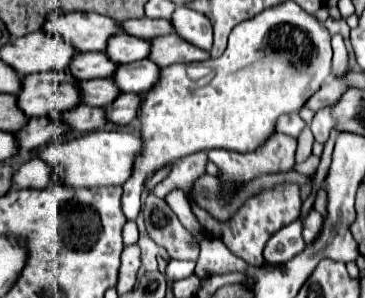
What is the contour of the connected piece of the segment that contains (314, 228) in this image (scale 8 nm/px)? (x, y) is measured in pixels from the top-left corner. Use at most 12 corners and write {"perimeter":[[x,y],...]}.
{"perimeter":[[312,209],[302,219],[302,237],[310,245],[322,229],[322,215]]}

